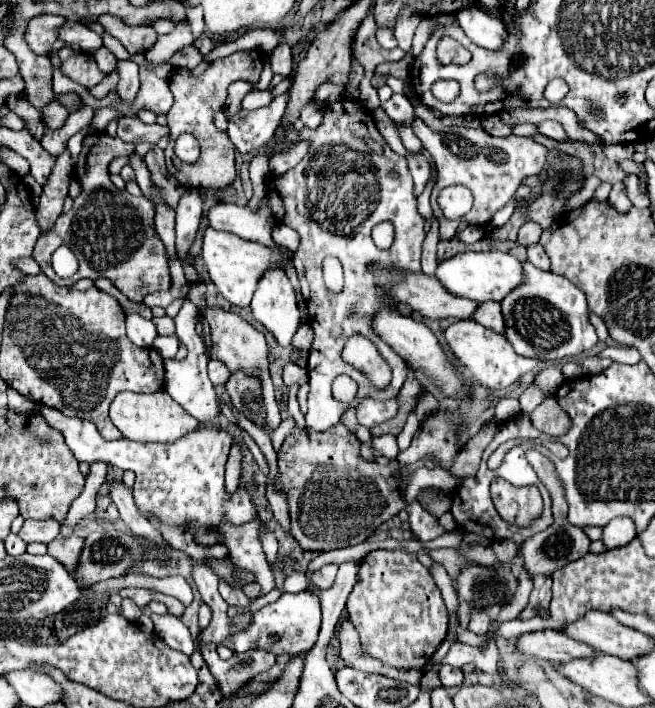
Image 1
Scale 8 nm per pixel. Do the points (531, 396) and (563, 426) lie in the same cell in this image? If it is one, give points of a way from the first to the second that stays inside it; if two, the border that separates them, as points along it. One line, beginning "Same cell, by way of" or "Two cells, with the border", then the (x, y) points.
Two cells, with the border (529, 415), (544, 401), (544, 398), (547, 398), (547, 396)

